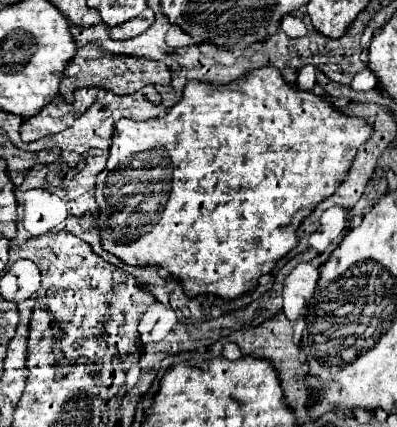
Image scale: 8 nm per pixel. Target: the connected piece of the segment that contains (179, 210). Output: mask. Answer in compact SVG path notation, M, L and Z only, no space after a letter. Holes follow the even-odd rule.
M263 66L259 70L253 70L245 78L235 80L227 86L211 86L211 84L203 84L197 80L189 82L185 86L181 102L177 102L163 118L155 118L155 120L147 120L147 122L135 122L129 118L121 118L115 124L113 142L109 148L109 160L107 160L105 170L97 176L97 184L95 184L95 200L99 204L97 228L99 228L99 236L101 236L101 246L103 246L103 250L111 252L113 256L117 256L119 260L123 260L129 266L165 268L173 278L177 278L181 282L181 286L189 298L211 294L211 296L223 298L227 302L235 300L235 298L243 296L245 292L255 290L259 276L269 274L275 268L275 264L289 250L293 250L299 244L297 230L299 230L301 222L315 210L315 204L323 202L325 198L329 198L333 194L333 190L337 190L337 186L343 182L347 170L355 158L359 146L365 144L365 140L369 140L371 134L373 134L373 130L361 118L349 118L349 116L341 114L333 104L325 102L323 98L319 98L311 92L297 90L291 84L285 84L279 70L273 66ZM143 190L145 190L145 194L161 194L161 218L157 218L157 226L153 226L153 230L149 230L149 234L137 234L137 238L121 238L121 230L117 230L117 226L113 226L113 222L117 222L117 210L121 210L121 206L129 206L129 198L137 198Z

